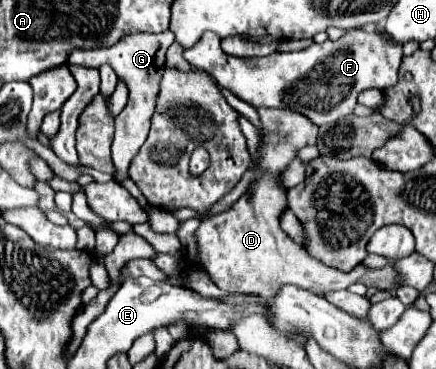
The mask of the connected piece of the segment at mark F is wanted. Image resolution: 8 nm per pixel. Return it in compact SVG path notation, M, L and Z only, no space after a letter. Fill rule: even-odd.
M349 30L343 38L339 38L335 42L327 40L323 44L311 44L307 50L301 50L301 52L281 52L281 54L269 54L263 58L251 58L255 66L249 66L247 58L225 54L221 50L221 38L213 32L203 34L201 40L193 48L185 50L185 60L193 68L211 74L223 88L231 90L243 102L247 102L255 108L259 108L259 106L289 108L289 110L309 116L309 120L313 120L317 126L331 124L331 122L337 122L337 120L353 114L353 108L357 104L357 96L361 90L365 90L365 88L381 88L383 90L383 88L391 88L393 84L397 84L401 58L403 58L403 54L401 54L399 44L393 44L389 38L381 36L379 32L367 34L363 30Z

